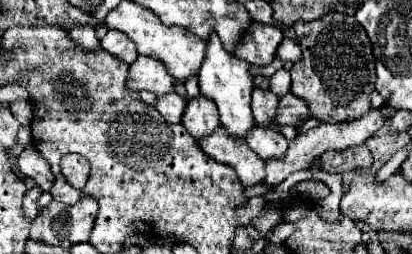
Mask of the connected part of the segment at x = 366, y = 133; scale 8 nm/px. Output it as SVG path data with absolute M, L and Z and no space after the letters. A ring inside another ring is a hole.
M372 108L368 114L356 118L356 120L350 120L350 122L340 122L340 124L322 124L322 126L316 126L308 132L302 132L296 136L294 142L290 142L288 146L288 152L284 158L274 158L274 160L266 160L266 184L280 184L284 182L292 172L296 170L306 170L316 158L320 158L324 152L328 150L348 150L348 148L354 148L358 144L364 144L368 138L372 138L386 122L386 116L382 114L382 110L378 108Z

